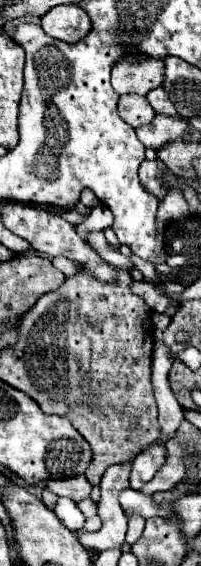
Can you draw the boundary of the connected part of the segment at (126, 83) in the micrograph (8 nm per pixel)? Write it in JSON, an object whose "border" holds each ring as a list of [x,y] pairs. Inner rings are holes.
{"border":[[[129,56],[113,66],[111,84],[117,94],[139,94],[145,96],[149,90],[163,82],[163,60],[147,56]]]}

